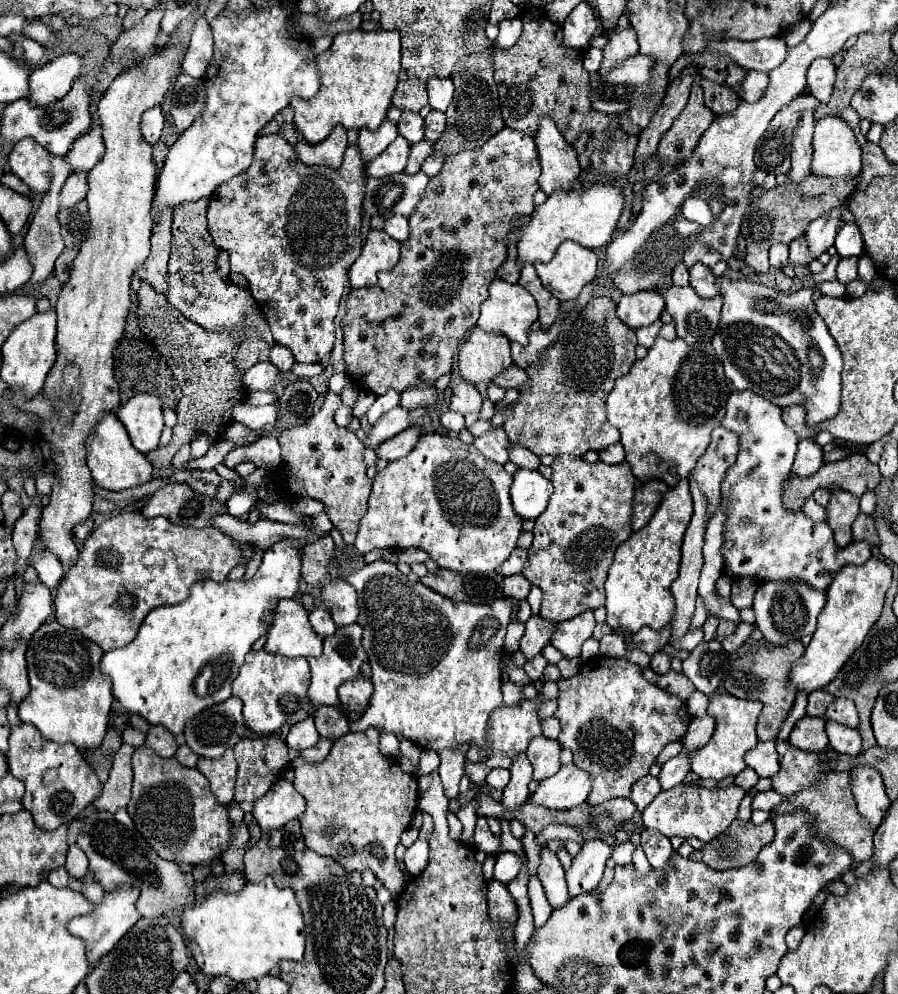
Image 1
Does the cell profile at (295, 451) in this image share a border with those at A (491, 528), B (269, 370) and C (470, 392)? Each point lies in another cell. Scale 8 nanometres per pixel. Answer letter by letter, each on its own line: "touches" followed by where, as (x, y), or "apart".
A: touches (365, 514)
B: apart
C: apart

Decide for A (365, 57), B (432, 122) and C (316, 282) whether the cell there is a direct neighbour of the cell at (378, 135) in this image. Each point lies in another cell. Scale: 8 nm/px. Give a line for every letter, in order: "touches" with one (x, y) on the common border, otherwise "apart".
A: touches (372, 129)
B: apart
C: touches (361, 153)

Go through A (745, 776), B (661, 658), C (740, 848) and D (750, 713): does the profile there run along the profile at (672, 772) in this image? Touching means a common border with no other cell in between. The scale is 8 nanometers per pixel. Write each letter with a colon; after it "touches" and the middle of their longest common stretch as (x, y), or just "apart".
A: apart
B: apart
C: apart
D: touches (690, 763)

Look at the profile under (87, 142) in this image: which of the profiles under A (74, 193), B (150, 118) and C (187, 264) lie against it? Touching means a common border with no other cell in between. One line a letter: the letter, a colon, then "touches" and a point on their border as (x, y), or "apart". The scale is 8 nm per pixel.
A: touches (79, 170)
B: apart
C: apart

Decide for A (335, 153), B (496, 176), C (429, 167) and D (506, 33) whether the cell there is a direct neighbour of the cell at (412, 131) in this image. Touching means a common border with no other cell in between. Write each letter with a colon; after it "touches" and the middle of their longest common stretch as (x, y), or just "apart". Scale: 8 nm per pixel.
A: apart
B: apart
C: apart
D: apart

